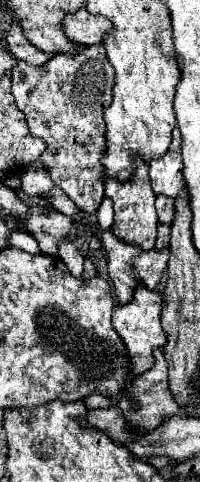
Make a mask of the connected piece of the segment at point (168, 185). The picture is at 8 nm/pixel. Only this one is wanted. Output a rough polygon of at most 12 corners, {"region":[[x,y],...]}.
{"region":[[172,131],[170,149],[148,163],[154,193],[178,197],[184,189],[180,145]]}

